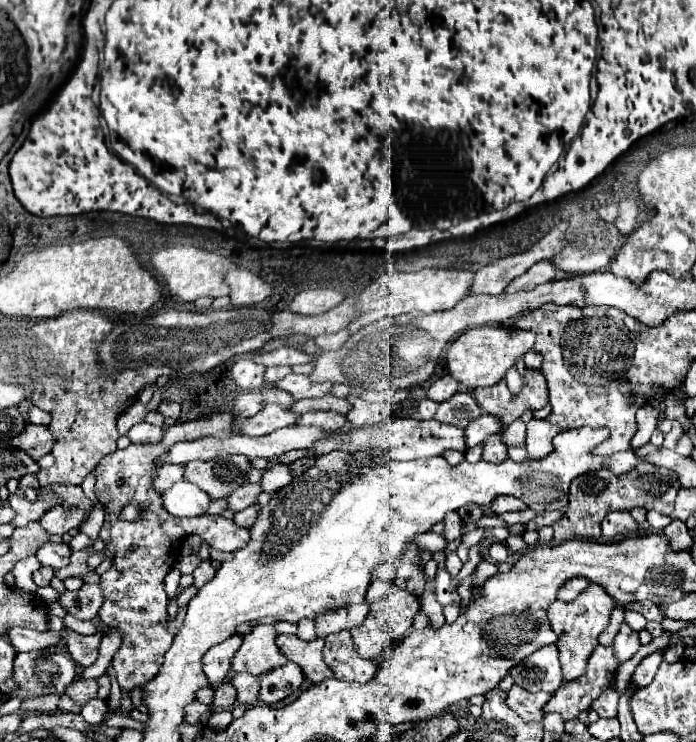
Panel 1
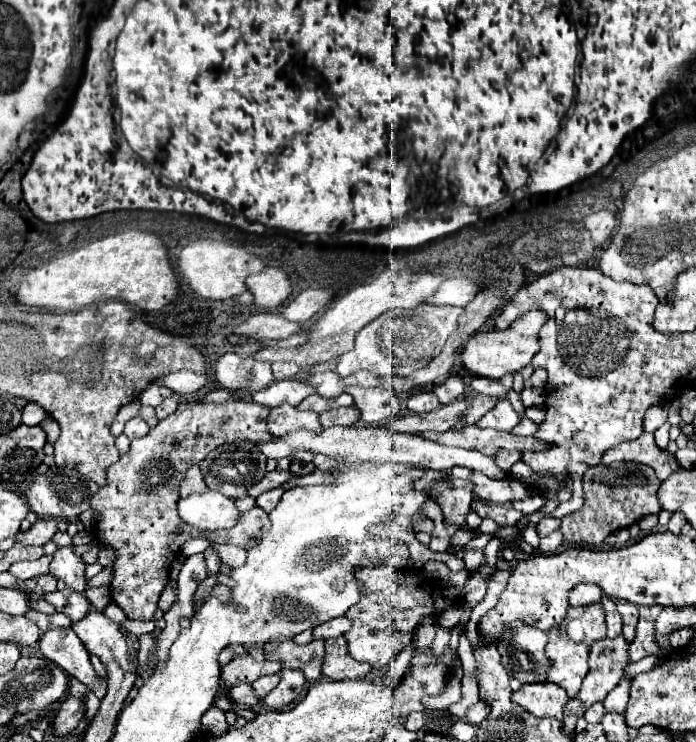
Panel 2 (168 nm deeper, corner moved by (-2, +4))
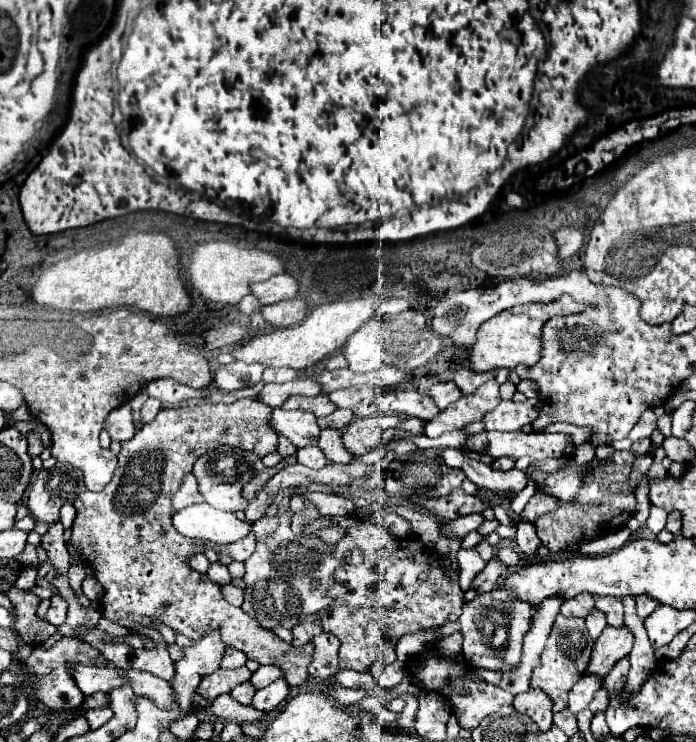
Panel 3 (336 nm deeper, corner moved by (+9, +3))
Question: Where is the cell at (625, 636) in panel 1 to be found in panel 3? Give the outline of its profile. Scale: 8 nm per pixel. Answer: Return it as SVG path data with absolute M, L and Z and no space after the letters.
M595 598L595 606L605 612L607 616L607 622L611 626L625 626L623 624L623 604L621 604L621 598Z

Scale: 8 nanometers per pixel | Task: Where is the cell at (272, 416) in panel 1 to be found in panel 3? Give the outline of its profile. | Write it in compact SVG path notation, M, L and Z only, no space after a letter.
M275 408L269 422L279 436L285 436L297 448L317 444L319 426L311 412L301 412L301 410L287 412L283 408Z

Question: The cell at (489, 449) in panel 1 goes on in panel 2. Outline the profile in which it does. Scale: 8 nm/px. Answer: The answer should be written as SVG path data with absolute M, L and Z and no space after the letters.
M508 451L508 453L498 453L498 455L494 457L494 461L496 461L496 465L498 465L500 469L504 469L504 471L508 473L510 467L512 467L516 461L520 461L520 457L522 457L520 451Z

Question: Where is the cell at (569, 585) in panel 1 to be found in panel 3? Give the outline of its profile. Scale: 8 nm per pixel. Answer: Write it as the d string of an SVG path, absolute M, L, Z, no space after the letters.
M579 594L579 596L563 602L561 614L563 616L581 616L581 618L585 618L591 612L593 604L595 602L593 602L593 596L591 594Z

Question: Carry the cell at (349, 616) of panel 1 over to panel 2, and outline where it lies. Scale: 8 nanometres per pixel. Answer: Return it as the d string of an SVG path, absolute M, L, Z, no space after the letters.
M336 617L332 621L326 621L324 625L318 625L312 629L314 639L330 639L330 637L340 637L350 629L350 621L346 617Z

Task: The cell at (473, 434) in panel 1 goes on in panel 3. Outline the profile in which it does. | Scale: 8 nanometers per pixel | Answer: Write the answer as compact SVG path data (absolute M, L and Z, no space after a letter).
M503 400L495 410L483 416L485 430L521 430L539 416L539 404L527 400L525 404L515 404L513 400Z

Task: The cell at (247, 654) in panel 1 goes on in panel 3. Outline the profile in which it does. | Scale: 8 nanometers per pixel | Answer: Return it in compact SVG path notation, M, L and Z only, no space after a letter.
M247 666L241 668L233 668L233 670L215 670L211 674L205 674L205 678L201 680L201 686L197 688L197 694L201 694L203 698L217 698L219 694L227 694L231 692L235 686L247 682L251 678L251 670Z

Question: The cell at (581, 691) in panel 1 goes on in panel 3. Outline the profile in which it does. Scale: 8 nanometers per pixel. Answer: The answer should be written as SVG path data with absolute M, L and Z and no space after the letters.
M607 626L595 640L585 676L595 674L599 678L605 678L609 670L631 652L631 648L633 648L633 634L627 628Z

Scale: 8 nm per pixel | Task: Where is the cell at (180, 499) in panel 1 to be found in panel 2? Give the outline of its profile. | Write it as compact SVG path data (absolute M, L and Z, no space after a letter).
M208 491L204 495L190 495L186 499L180 499L178 511L184 523L200 531L230 529L242 517L234 501L218 491Z

